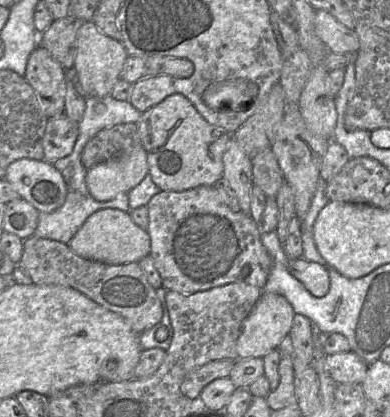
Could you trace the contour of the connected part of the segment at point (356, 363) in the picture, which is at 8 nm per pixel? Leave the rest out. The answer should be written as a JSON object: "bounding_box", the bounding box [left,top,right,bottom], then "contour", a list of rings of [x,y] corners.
{"bounding_box":[326,352,368,383],"contour":[[[355,352],[326,355],[326,372],[336,383],[358,383],[364,380],[368,365]]]}

